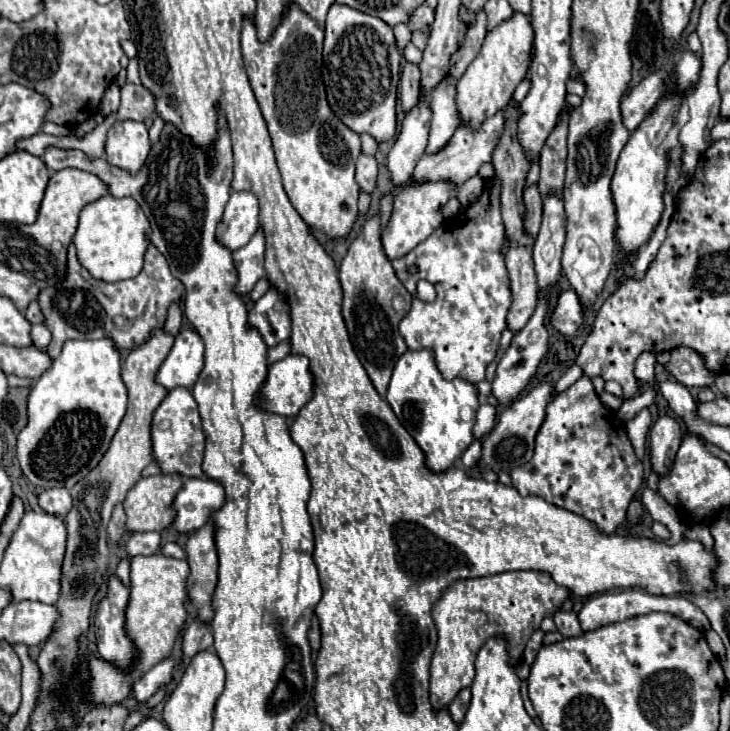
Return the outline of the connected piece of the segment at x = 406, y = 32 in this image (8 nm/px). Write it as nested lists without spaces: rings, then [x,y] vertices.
[[[399,23],[399,25],[395,25],[395,27],[393,27],[393,31],[395,31],[397,47],[399,47],[399,49],[403,49],[403,47],[411,41],[411,29],[409,29],[405,23]]]

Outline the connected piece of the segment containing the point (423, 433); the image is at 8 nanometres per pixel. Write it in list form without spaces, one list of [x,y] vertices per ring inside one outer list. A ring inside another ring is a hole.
[[[431,349],[405,351],[393,369],[393,377],[387,389],[387,403],[393,407],[401,425],[413,435],[417,445],[427,457],[431,471],[445,471],[453,467],[455,459],[473,443],[473,425],[479,409],[477,387],[461,377],[453,381],[443,379],[437,369]]]

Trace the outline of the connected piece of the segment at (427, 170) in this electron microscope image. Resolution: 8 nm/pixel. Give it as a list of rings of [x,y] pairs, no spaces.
[[[507,107],[497,111],[493,117],[485,119],[477,129],[473,129],[469,123],[461,125],[443,151],[433,153],[433,155],[425,153],[419,159],[411,179],[417,179],[417,181],[427,181],[427,179],[431,179],[431,181],[451,181],[451,183],[455,183],[459,187],[469,177],[477,175],[479,167],[483,163],[491,161],[491,155],[493,155],[493,151],[495,151],[495,147],[499,143],[499,135],[503,135],[503,131],[505,131],[505,111],[507,111]]]

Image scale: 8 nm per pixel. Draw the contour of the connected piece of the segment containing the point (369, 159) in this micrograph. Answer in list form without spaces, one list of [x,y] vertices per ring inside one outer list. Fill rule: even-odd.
[[[361,153],[357,159],[357,183],[363,191],[371,193],[375,189],[375,179],[377,179],[377,161],[373,155]]]

